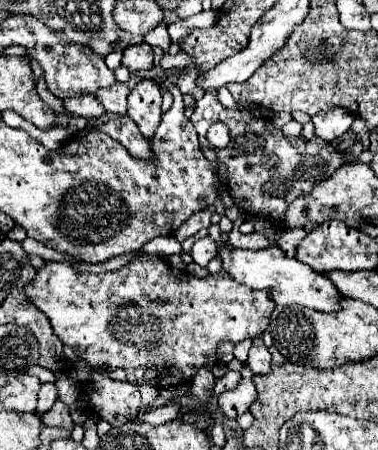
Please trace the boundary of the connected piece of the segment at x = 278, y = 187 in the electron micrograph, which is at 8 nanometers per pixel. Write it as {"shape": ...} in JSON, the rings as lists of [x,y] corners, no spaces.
{"shape":[[[207,90],[205,96],[197,100],[195,110],[191,114],[191,122],[199,134],[201,144],[207,144],[205,132],[213,122],[219,120],[229,126],[231,134],[231,142],[227,148],[215,148],[217,158],[229,166],[229,194],[233,196],[239,208],[255,216],[269,216],[271,220],[281,218],[285,208],[299,194],[309,194],[319,182],[333,176],[333,172],[343,164],[359,162],[353,154],[349,154],[347,150],[339,152],[337,146],[323,138],[287,138],[281,128],[269,118],[255,118],[251,112],[243,110],[227,110],[225,106],[221,106],[219,94],[215,90]]]}

